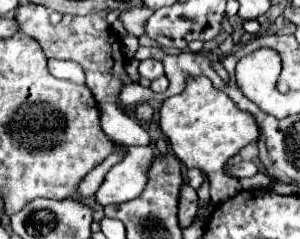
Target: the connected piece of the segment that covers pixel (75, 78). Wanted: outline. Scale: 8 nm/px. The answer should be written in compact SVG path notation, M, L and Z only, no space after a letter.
M52 59L52 61L48 61L48 67L50 67L50 73L52 73L54 77L68 79L68 81L78 83L78 85L86 85L84 71L82 71L82 67L78 67L78 63L74 63L74 61L58 61L58 59Z

